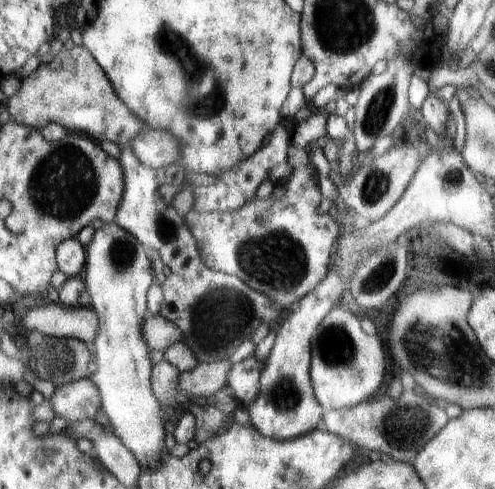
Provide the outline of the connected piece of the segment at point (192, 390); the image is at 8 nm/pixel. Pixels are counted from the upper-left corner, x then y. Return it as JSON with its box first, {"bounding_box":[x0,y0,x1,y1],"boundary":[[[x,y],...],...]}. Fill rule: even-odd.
{"bounding_box":[180,360,232,401],"boundary":[[[226,360],[210,363],[199,363],[193,370],[180,373],[182,393],[189,395],[193,401],[203,400],[222,390],[226,384],[227,371],[232,363]]]}

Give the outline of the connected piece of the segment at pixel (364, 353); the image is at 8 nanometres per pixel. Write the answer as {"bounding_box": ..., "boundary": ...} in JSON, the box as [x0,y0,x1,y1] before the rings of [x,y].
{"bounding_box":[312,304,386,409],"boundary":[[[344,304],[337,305],[325,317],[312,339],[313,392],[322,408],[342,409],[372,401],[382,386],[384,370],[386,360],[380,342],[360,328],[358,318],[344,310]]]}

